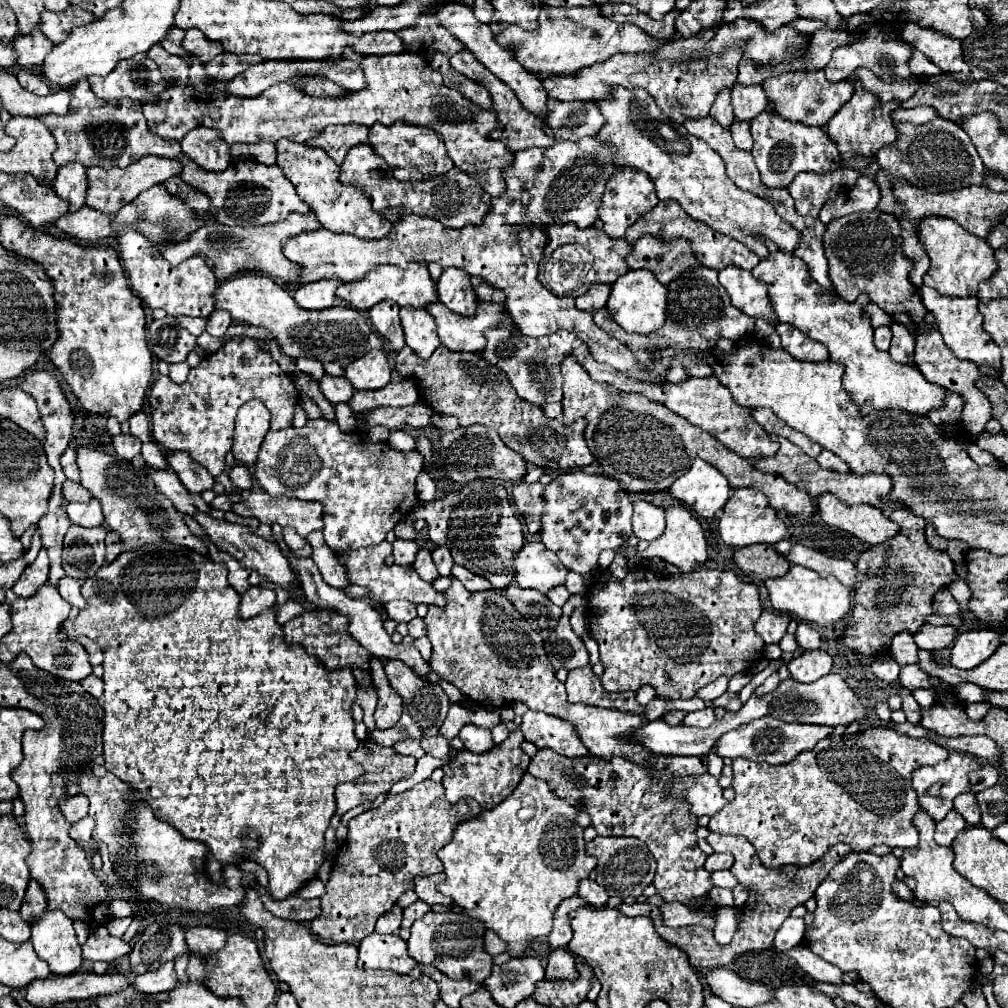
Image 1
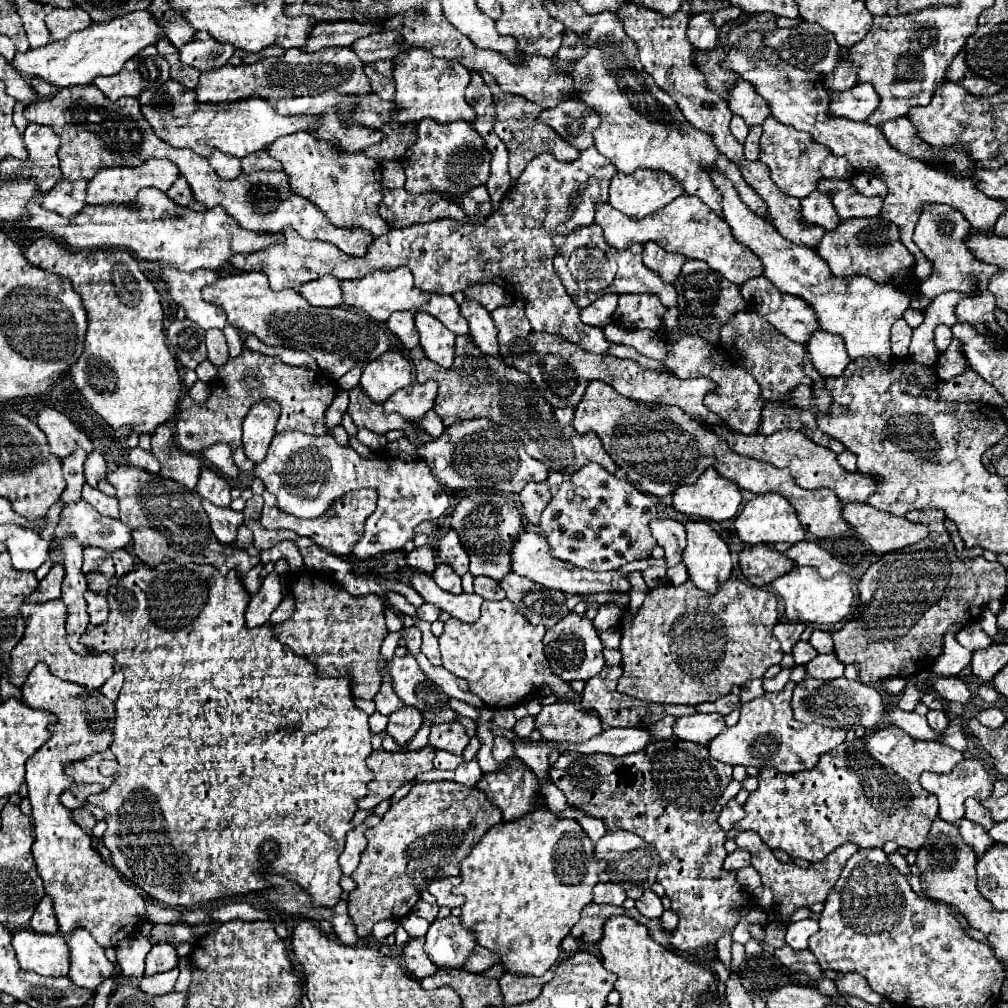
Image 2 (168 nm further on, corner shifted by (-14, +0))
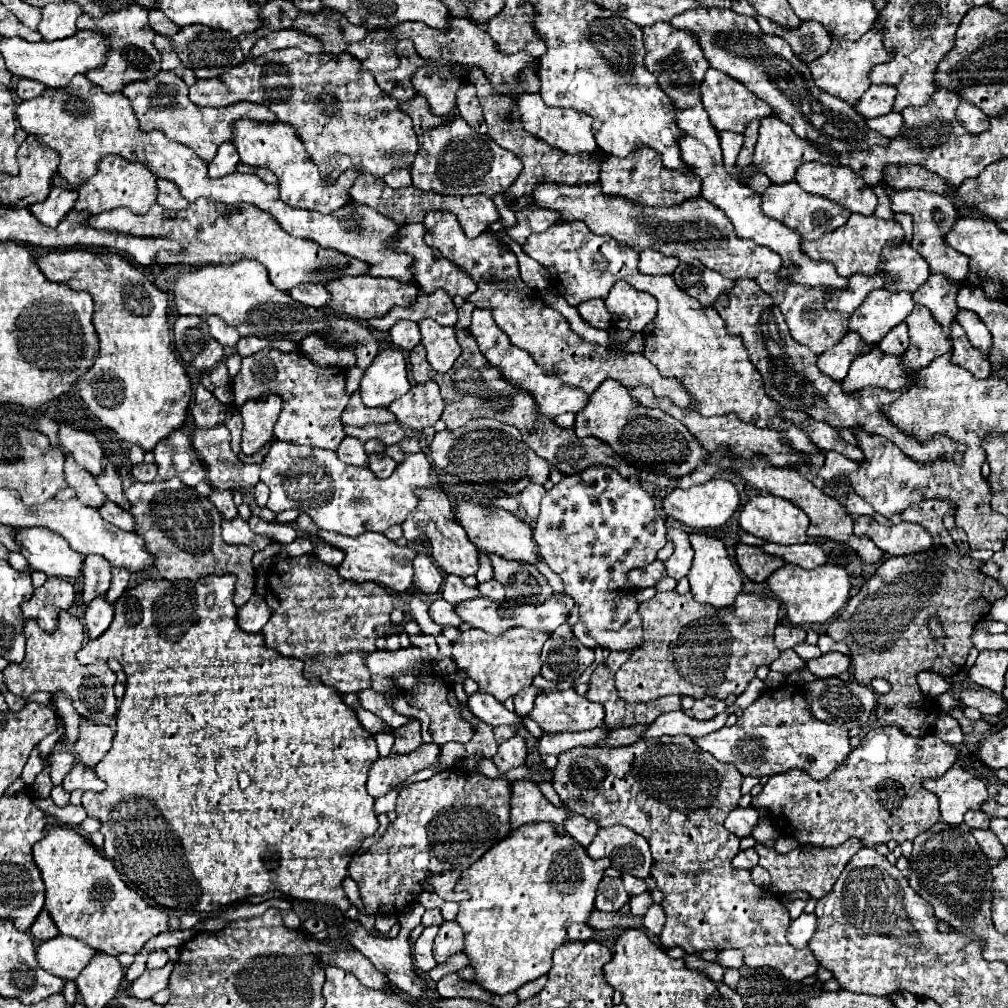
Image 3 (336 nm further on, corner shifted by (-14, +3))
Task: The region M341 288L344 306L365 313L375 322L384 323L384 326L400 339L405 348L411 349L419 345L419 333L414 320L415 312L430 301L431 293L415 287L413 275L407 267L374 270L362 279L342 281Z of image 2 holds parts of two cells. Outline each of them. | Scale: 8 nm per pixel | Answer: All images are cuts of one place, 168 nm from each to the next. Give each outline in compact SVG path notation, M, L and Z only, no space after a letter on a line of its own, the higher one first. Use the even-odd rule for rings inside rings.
M404 266L390 270L374 270L362 279L344 280L341 282L341 288L344 306L359 310L375 322L381 323L386 322L395 311L417 312L421 310L431 297L431 293L415 287L413 275Z
M395 311L384 322L384 326L394 333L407 349L419 345L419 333L416 330L414 317L415 312L412 311Z

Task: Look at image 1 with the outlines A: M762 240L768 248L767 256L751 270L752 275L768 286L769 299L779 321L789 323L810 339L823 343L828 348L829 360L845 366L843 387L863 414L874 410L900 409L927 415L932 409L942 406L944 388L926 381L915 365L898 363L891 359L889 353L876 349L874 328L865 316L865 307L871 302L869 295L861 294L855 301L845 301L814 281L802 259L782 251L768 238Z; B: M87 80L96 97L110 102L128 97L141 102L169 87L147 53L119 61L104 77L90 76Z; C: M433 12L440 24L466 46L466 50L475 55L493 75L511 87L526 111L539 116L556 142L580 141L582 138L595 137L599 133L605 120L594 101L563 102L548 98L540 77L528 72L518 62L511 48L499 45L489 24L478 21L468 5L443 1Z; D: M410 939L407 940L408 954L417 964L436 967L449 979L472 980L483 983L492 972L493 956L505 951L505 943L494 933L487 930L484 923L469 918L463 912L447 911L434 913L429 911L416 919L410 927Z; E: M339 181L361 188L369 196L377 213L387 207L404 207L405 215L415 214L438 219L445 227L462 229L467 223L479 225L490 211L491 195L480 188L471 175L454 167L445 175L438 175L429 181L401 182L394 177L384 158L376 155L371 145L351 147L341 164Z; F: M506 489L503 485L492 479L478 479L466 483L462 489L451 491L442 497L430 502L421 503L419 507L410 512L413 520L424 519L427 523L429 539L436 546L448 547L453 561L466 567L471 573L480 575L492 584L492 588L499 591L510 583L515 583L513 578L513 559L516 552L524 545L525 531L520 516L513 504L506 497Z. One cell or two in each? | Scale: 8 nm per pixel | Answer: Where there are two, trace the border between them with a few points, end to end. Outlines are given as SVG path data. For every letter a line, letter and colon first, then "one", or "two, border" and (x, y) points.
A: one
B: one
C: two, border (549, 98), (545, 103), (548, 112), (544, 117), (544, 122)
D: two, border (486, 929), (483, 933), (481, 944), (483, 950), (492, 956)
E: one
F: one

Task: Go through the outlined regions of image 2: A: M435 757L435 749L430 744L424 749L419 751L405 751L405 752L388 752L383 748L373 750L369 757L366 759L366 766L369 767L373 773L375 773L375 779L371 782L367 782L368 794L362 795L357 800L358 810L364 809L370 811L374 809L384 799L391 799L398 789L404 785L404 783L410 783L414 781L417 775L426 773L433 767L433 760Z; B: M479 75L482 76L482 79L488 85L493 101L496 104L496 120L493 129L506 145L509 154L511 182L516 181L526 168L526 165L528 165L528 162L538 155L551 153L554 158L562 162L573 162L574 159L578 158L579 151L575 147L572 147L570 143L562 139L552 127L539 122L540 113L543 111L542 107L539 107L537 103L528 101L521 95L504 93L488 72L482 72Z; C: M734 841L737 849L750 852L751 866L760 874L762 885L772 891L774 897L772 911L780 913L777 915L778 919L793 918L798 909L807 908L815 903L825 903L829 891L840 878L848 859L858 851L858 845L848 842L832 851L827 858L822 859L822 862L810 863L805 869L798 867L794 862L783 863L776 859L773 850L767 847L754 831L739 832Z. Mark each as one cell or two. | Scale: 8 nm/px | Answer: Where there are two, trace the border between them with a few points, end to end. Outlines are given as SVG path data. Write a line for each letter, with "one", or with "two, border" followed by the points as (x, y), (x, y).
A: one
B: one
C: one

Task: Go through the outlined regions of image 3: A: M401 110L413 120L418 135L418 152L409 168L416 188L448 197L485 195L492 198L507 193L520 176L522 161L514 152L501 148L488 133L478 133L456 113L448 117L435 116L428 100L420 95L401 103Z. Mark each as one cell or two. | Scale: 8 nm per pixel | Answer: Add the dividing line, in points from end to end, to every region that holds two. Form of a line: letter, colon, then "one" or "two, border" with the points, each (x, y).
A: two, border (456, 115), (450, 121), (439, 123), (434, 127), (426, 129), (419, 137)

